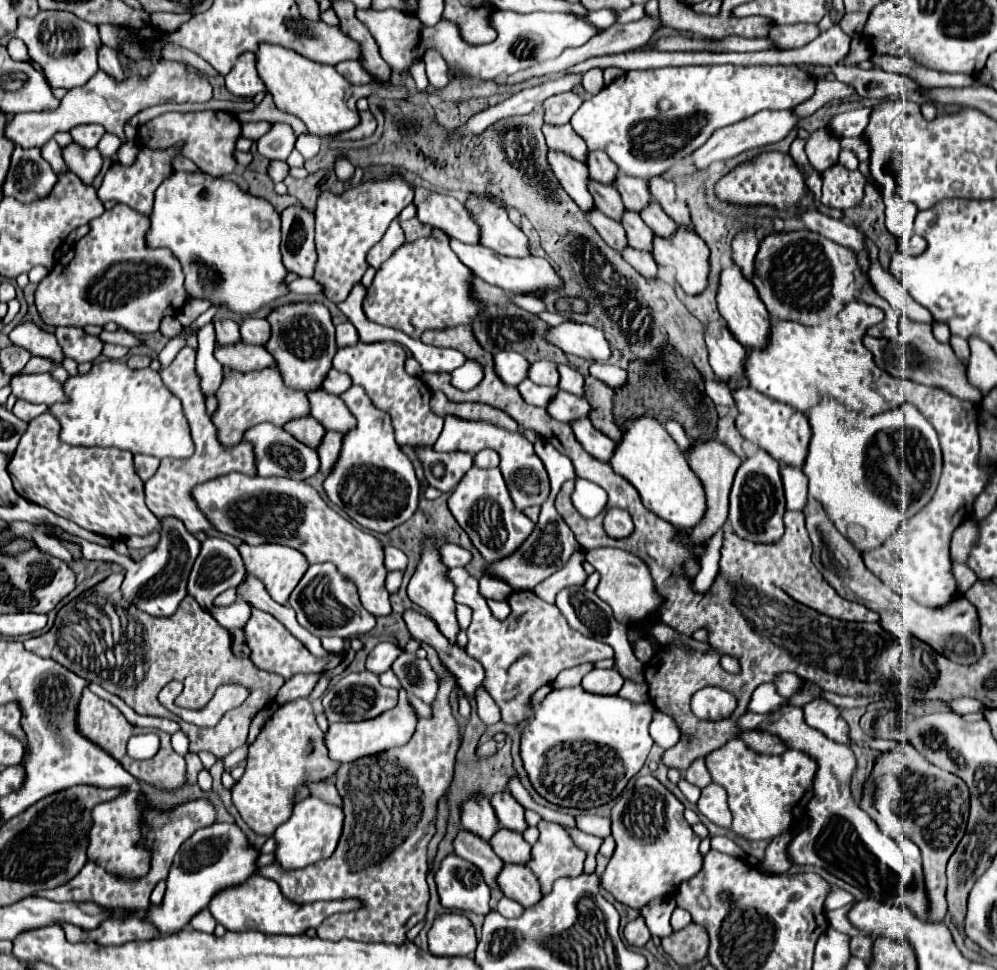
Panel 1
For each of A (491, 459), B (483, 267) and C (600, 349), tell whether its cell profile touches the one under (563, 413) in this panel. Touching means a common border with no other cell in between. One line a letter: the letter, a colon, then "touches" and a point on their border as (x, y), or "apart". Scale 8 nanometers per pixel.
A: apart
B: apart
C: apart

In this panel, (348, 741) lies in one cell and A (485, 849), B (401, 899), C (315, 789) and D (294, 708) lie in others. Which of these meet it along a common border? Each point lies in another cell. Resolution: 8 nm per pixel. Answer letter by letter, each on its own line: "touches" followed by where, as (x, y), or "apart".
A: apart
B: touches (386, 749)
C: apart
D: touches (327, 751)

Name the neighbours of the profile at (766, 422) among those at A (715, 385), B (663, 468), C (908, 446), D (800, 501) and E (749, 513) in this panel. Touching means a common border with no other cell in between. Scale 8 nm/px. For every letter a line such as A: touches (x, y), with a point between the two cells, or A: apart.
A: touches (733, 399)
B: apart
C: touches (809, 439)
D: touches (791, 465)
E: touches (770, 455)

